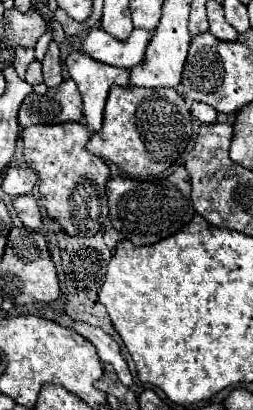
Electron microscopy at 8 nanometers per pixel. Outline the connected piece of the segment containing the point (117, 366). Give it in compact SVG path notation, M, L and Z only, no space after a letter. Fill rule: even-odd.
M72 323L72 329L78 331L82 337L86 337L86 339L96 347L100 359L102 359L104 363L110 363L110 365L114 367L118 379L120 379L126 387L132 387L132 383L134 383L132 373L130 373L130 369L128 369L128 365L126 365L126 361L124 361L124 357L122 357L122 353L120 353L118 343L116 343L110 335L106 335L102 329L92 327L92 325L88 325L88 323Z

